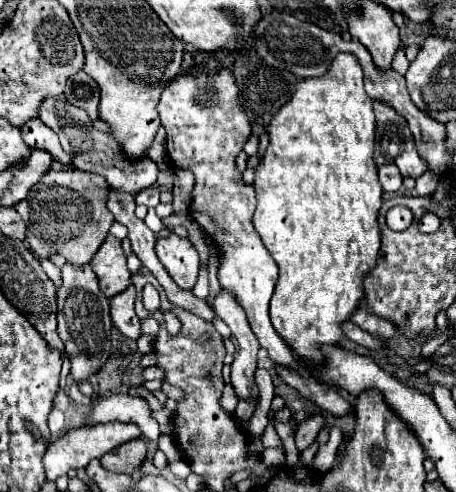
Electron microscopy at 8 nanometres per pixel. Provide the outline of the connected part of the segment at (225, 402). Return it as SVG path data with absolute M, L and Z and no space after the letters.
M225 383L220 405L229 414L234 414L238 404L238 399L232 389L231 384Z

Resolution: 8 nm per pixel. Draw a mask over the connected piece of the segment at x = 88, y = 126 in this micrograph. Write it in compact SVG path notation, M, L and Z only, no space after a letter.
M64 95L44 99L40 105L40 119L60 137L62 149L70 155L76 169L106 177L110 187L122 193L140 193L154 185L158 177L158 165L150 157L142 157L140 161L136 161L136 165L128 165L128 161L124 161L124 153L120 153L120 145L112 141L110 133L98 131L92 125L88 113L84 113L84 109L74 107L70 101L66 101Z

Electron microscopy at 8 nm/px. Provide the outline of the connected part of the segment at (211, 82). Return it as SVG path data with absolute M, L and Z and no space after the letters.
M218 69L214 73L198 71L198 75L186 71L172 79L158 103L158 115L166 129L166 153L174 167L194 173L190 215L222 251L218 261L220 285L234 293L240 307L244 307L250 327L260 345L268 349L272 363L300 371L302 363L274 331L268 315L278 265L252 227L252 215L256 211L254 185L246 185L242 173L236 169L236 157L252 135L252 123L238 103L238 93L240 89L230 69Z

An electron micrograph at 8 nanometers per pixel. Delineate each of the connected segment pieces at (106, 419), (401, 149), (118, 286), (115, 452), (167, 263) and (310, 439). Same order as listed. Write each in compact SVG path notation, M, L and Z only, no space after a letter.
M118 393L110 397L96 397L94 409L90 411L90 417L86 419L86 427L98 425L98 423L110 423L110 421L122 421L122 423L136 423L144 439L158 441L160 429L158 423L148 413L148 403L140 397L132 397L128 393Z
M374 101L376 113L376 151L374 161L376 165L394 163L398 165L402 177L418 179L424 171L428 171L428 163L418 155L412 131L408 129L406 119L382 105L382 101Z
M106 237L90 265L100 279L100 291L108 299L116 293L122 293L130 285L132 273L126 267L126 255L122 251L122 243L116 237Z
M138 439L138 441L130 441L126 445L120 445L116 449L112 449L110 453L106 453L102 457L102 465L104 469L112 471L112 473L126 473L132 475L146 459L146 441Z
M176 233L162 237L156 241L156 255L182 289L192 289L196 285L200 261L188 239L178 237Z
M314 415L314 417L310 417L308 421L304 421L304 423L298 425L296 435L294 435L298 453L302 453L310 443L314 443L314 439L316 439L318 431L322 429L322 425L324 425L324 419L322 419L320 415Z

